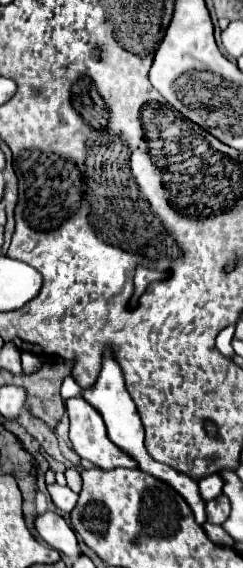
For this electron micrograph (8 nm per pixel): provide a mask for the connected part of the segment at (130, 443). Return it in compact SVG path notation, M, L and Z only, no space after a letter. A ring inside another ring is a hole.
M105 352L105 356L103 356L103 366L101 366L101 372L99 372L99 376L97 376L97 380L95 380L95 386L81 390L81 398L85 398L91 406L95 406L95 408L101 412L111 442L113 442L119 450L123 450L125 454L129 454L129 456L137 462L139 470L143 470L143 472L147 472L147 474L151 474L151 476L167 482L169 486L177 490L185 502L189 504L189 508L193 510L195 520L197 520L199 524L203 524L203 522L205 522L205 502L203 502L201 496L199 496L197 482L191 480L187 474L173 470L173 468L167 466L167 464L155 462L155 460L147 454L145 444L143 444L143 438L145 438L143 434L145 434L145 432L143 432L141 416L139 416L137 406L135 406L135 402L131 400L131 396L129 396L129 392L127 392L127 388L125 388L125 380L123 380L121 366L119 366L117 358L115 358L111 352Z

